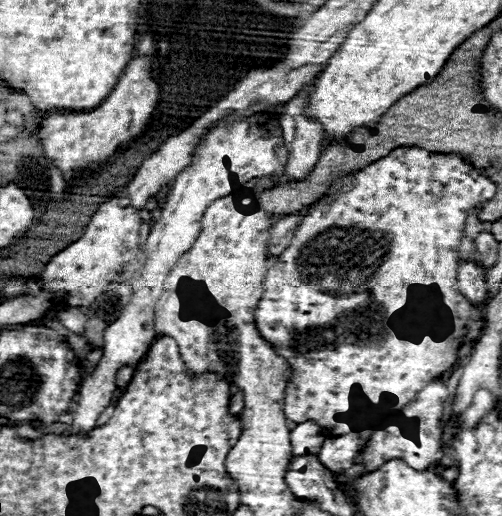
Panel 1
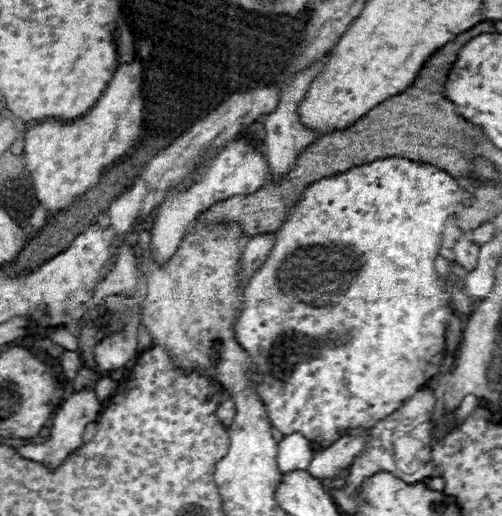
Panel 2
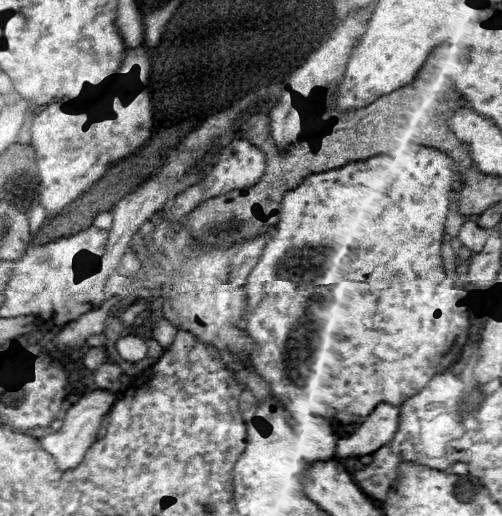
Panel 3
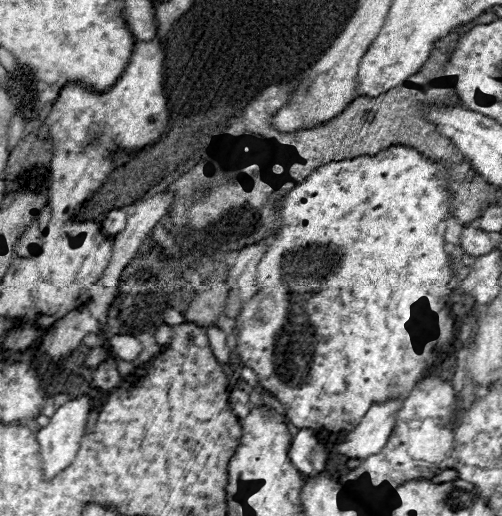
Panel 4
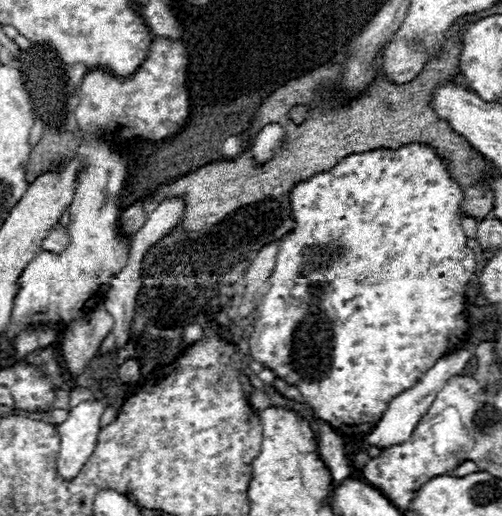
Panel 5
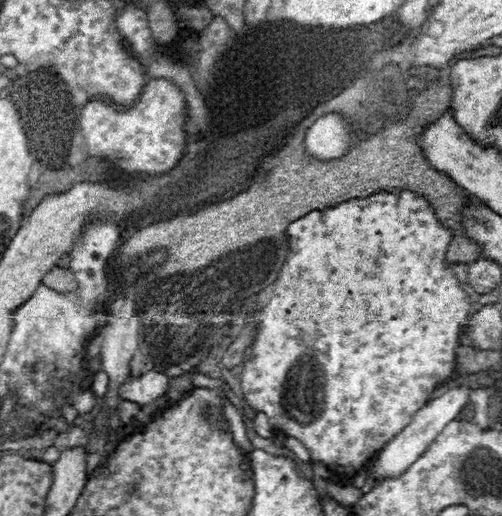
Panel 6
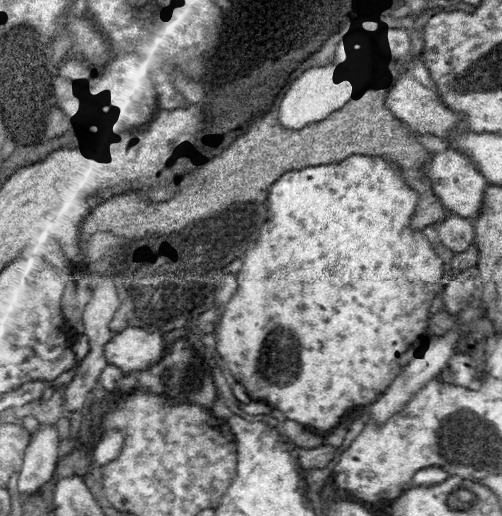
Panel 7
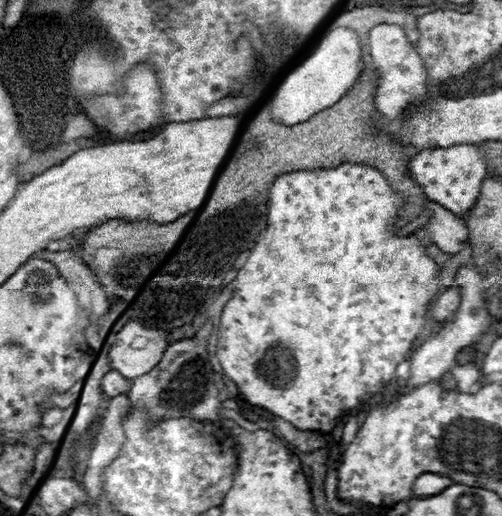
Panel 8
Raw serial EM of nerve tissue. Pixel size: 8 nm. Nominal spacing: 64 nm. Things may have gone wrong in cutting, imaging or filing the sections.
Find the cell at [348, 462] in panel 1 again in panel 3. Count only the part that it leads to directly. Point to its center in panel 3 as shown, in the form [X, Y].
[382, 427]

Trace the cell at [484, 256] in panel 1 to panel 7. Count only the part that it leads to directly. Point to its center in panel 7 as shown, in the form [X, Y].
[456, 234]

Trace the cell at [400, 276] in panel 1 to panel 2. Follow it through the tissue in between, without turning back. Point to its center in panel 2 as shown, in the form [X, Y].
[347, 320]

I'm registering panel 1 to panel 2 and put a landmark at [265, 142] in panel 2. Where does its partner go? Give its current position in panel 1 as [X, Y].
[282, 130]

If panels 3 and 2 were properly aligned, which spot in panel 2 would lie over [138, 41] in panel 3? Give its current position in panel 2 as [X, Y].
[131, 49]

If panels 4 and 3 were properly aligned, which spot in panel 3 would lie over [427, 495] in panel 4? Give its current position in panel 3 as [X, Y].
[439, 489]

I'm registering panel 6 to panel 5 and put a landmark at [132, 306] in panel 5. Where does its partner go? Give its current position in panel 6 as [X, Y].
[127, 344]

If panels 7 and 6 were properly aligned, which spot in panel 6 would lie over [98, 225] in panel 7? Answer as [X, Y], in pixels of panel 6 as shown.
[120, 264]

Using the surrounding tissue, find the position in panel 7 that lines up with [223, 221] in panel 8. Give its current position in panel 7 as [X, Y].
[228, 221]

